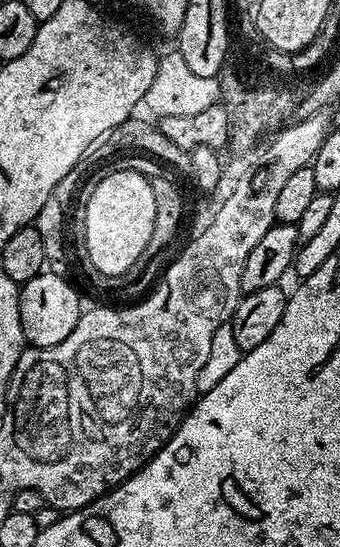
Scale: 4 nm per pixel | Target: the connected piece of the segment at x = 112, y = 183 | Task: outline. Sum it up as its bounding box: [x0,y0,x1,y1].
[84,170,154,276]

